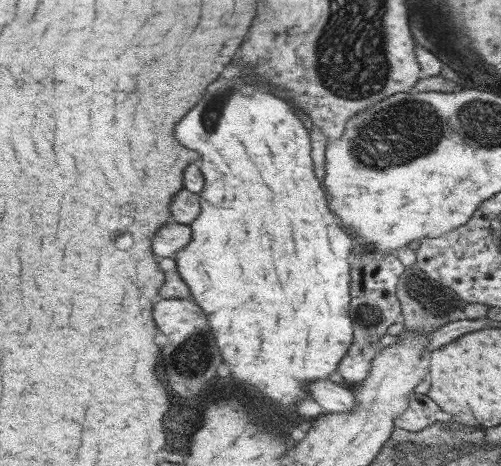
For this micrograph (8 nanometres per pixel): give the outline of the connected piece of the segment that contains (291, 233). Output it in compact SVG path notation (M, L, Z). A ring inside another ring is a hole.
M217 79L209 87L207 95L203 97L203 103L199 103L199 107L193 107L191 115L187 115L187 119L183 119L183 123L179 123L179 131L175 131L175 137L185 147L201 153L203 173L207 179L207 185L201 193L203 213L191 225L193 227L191 243L188 243L182 252L176 254L179 273L189 284L197 303L209 315L209 323L215 333L215 343L219 343L219 347L223 347L223 361L231 367L229 369L231 379L237 383L251 383L251 385L241 385L243 393L253 395L253 397L273 399L273 401L267 401L267 405L281 411L283 415L295 415L293 411L296 410L295 406L298 404L299 397L305 393L308 394L306 383L320 379L327 380L327 373L337 369L339 360L351 343L353 324L348 313L350 309L350 265L347 265L347 255L351 249L351 238L339 229L333 213L327 209L325 193L323 193L319 181L315 179L313 163L309 157L309 153L311 153L309 133L303 127L303 123L299 121L299 117L293 113L293 109L283 99L273 97L265 89L243 85L243 79Z

